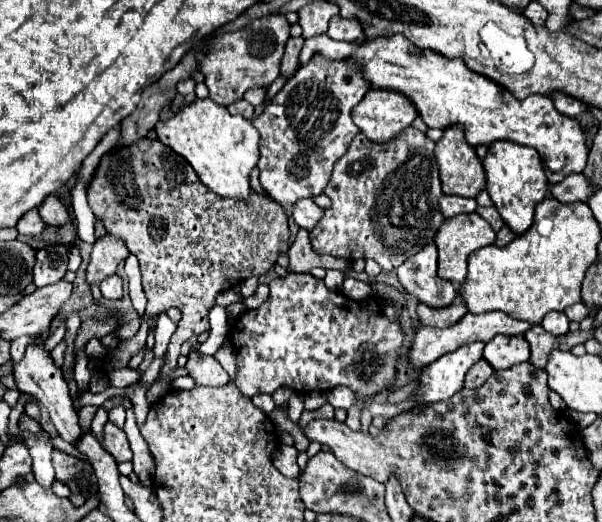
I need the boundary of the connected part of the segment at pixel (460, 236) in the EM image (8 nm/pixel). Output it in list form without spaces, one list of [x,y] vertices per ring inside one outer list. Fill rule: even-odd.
[[[460,213],[442,223],[440,233],[436,233],[434,241],[438,247],[438,275],[446,281],[452,281],[454,285],[462,285],[468,273],[468,257],[474,251],[492,245],[496,241],[496,231],[478,213]]]

